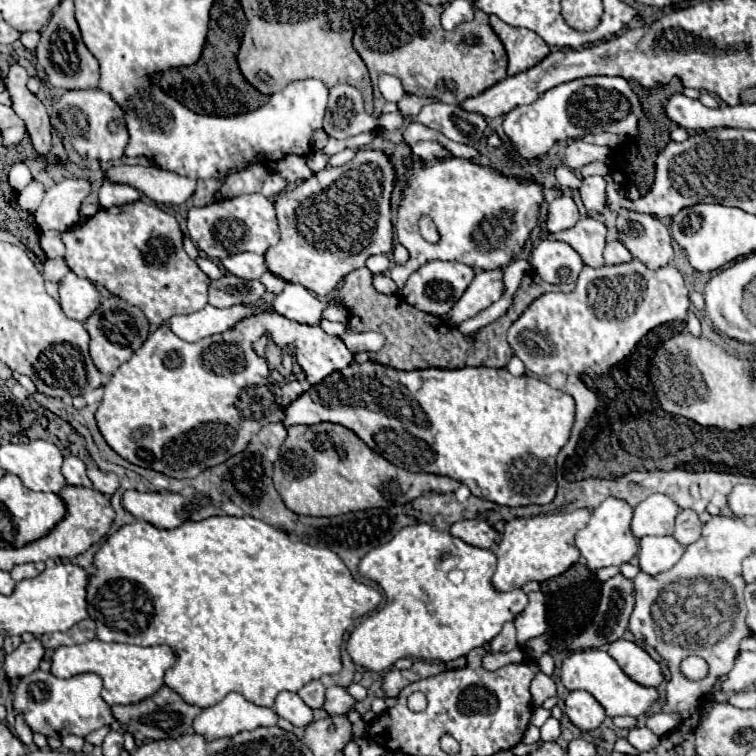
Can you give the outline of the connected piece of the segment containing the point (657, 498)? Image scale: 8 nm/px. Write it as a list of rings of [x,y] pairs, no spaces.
[[[653,494],[635,508],[631,532],[635,538],[669,536],[673,534],[673,522],[677,512],[679,508],[671,498],[663,494]]]

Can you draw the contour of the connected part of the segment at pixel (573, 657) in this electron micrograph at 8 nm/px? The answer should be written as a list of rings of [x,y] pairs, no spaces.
[[[587,649],[571,652],[561,664],[561,684],[567,690],[585,690],[589,692],[603,708],[607,716],[641,716],[645,714],[653,702],[657,702],[657,690],[645,688],[633,682],[619,664],[605,650]]]

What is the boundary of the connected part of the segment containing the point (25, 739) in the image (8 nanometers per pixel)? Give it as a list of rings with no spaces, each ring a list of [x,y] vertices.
[[[17,716],[17,720],[15,720],[15,736],[17,736],[25,746],[31,746],[31,744],[33,744],[33,732],[29,730],[29,726],[23,722],[21,716]]]

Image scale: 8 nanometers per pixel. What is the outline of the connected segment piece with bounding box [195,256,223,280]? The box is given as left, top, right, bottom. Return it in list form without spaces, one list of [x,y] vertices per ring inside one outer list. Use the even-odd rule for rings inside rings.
[[[200,256],[195,260],[197,265],[211,280],[218,280],[222,277],[223,273],[219,267],[207,257]]]

